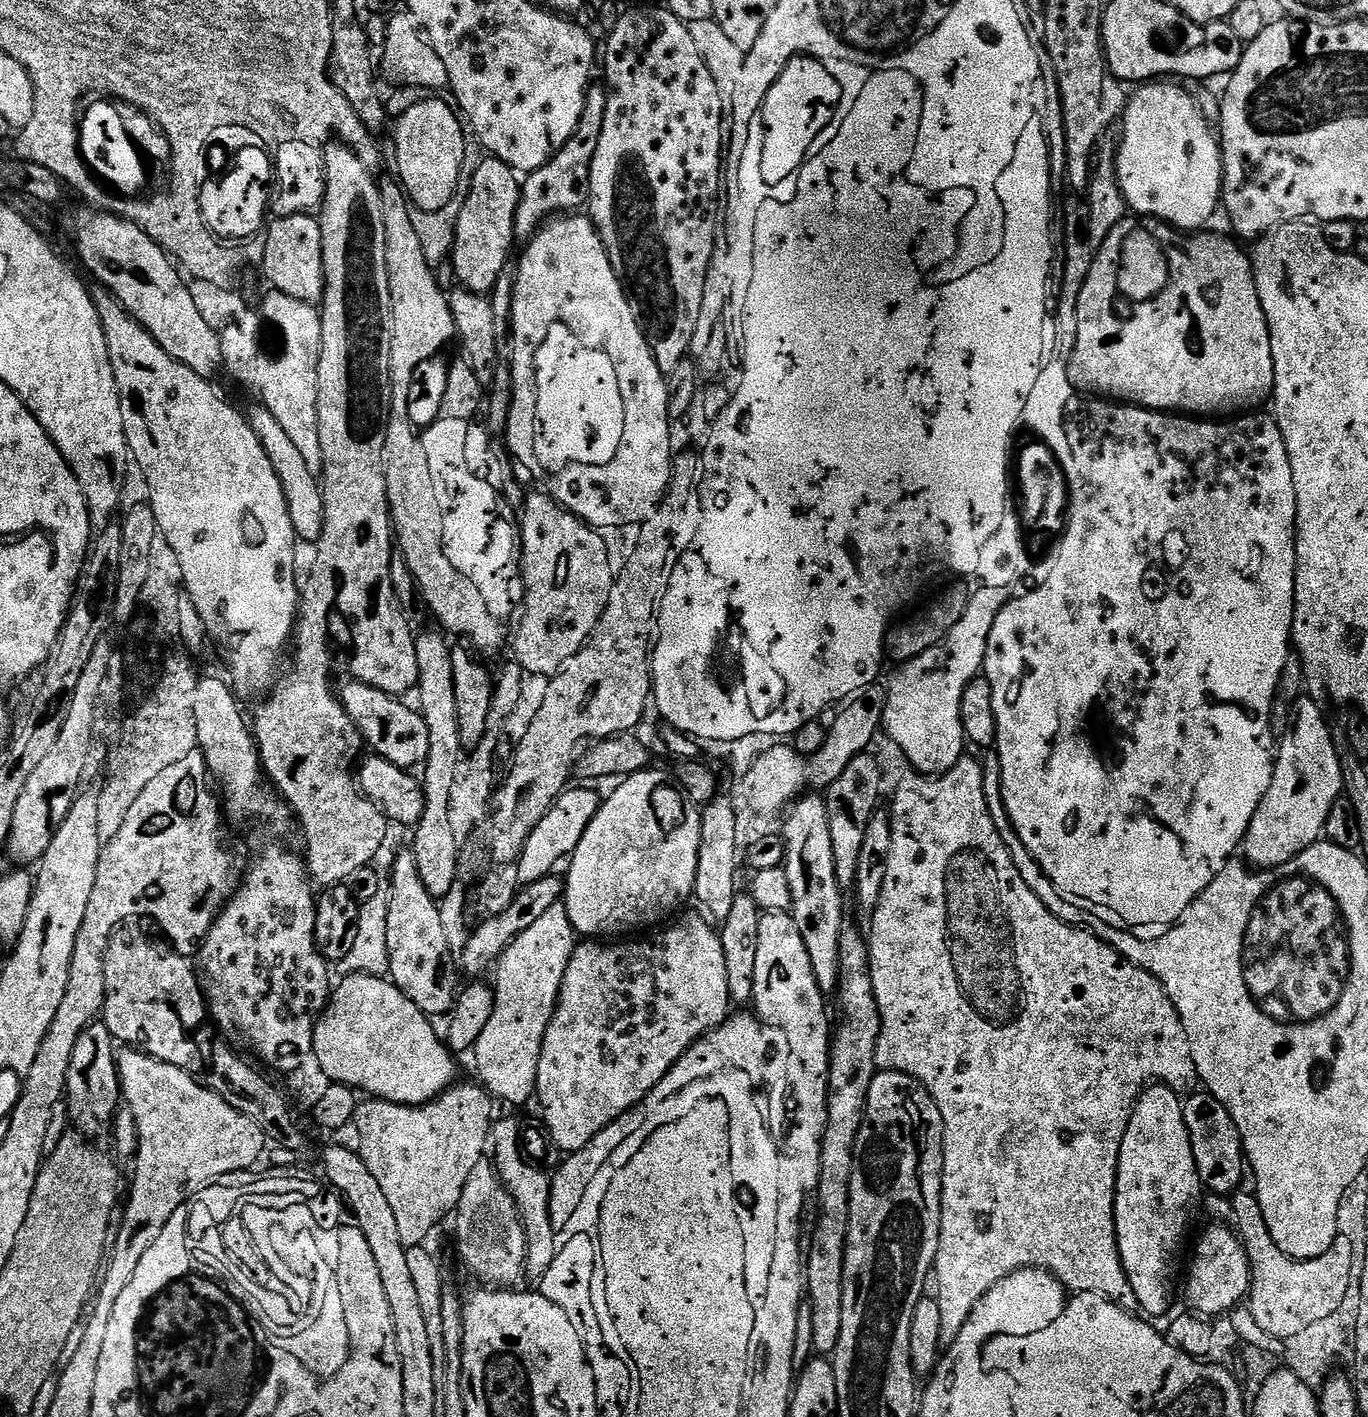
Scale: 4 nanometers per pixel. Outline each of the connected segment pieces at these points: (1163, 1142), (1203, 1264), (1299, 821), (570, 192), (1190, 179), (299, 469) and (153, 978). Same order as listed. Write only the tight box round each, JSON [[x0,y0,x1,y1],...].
[[1116,1082,1202,1316],[1188,1223,1252,1318],[1242,698,1343,870],[515,83,607,241],[1116,82,1224,234],[248,404,324,544],[102,926,206,1074]]

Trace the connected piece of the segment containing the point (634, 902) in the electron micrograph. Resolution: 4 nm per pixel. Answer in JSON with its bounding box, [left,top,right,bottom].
[562,770,702,938]

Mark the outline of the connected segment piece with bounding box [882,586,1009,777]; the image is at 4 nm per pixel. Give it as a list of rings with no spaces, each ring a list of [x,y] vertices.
[[[977,587],[977,592],[971,593],[968,605],[960,619],[948,629],[946,635],[932,648],[922,654],[905,659],[900,668],[892,676],[892,681],[886,684],[886,699],[884,702],[883,731],[900,747],[900,752],[913,764],[917,773],[934,777],[949,772],[953,766],[965,755],[966,741],[964,727],[960,717],[962,694],[966,686],[975,676],[981,675],[990,630],[994,630],[994,622],[999,612],[1008,605],[1009,598],[1006,589],[988,589]]]

